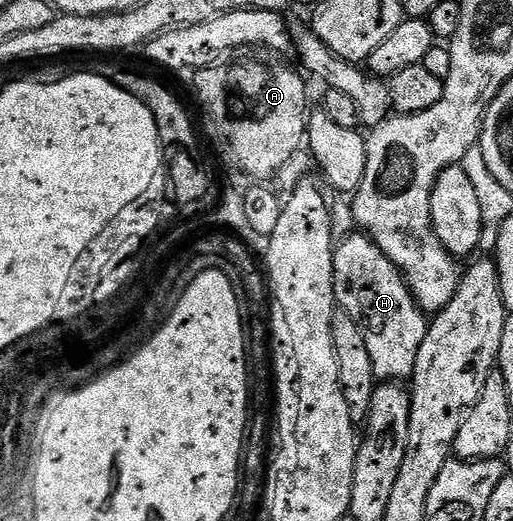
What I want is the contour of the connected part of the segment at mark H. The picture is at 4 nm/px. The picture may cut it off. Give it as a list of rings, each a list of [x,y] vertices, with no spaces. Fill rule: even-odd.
[[[353,232],[335,247],[332,256],[334,268],[334,296],[339,309],[346,311],[354,319],[354,324],[362,328],[362,336],[366,336],[366,349],[370,352],[370,364],[374,368],[377,380],[408,380],[414,372],[414,364],[418,360],[418,348],[422,348],[422,340],[426,340],[429,319],[414,300],[408,283],[400,270],[384,255],[382,248],[374,244],[363,232]]]

